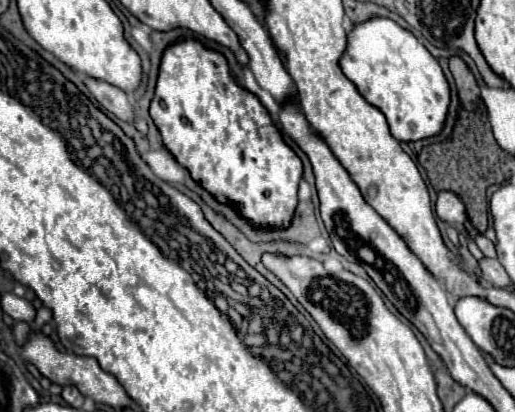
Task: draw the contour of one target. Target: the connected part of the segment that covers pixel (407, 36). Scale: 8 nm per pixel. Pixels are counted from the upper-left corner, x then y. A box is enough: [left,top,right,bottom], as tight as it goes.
[339,16,449,142]

